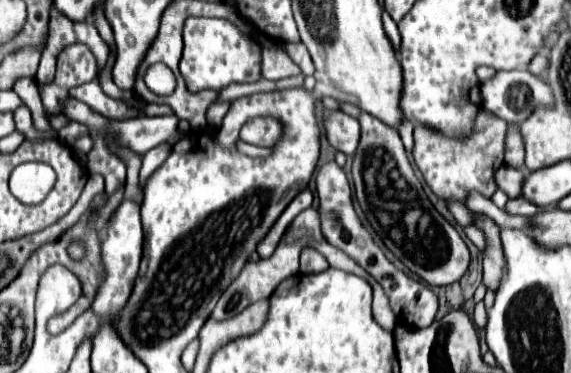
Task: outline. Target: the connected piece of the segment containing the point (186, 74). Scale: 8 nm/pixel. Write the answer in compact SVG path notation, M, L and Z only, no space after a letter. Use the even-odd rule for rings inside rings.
M188 17L184 23L184 55L180 59L180 73L190 91L204 89L224 89L230 83L250 83L260 79L260 55L256 55L256 43L244 37L230 21L226 19L204 19Z

